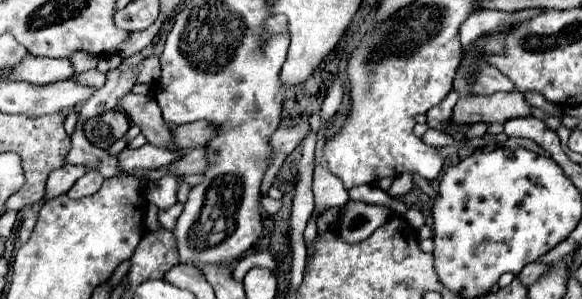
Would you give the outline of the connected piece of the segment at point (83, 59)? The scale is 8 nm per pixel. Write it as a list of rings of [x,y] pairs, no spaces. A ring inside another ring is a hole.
[[[73,52],[73,54],[69,56],[69,60],[71,60],[75,72],[79,74],[79,72],[85,72],[85,70],[95,68],[99,56],[93,56],[93,54],[89,54],[89,52]]]

